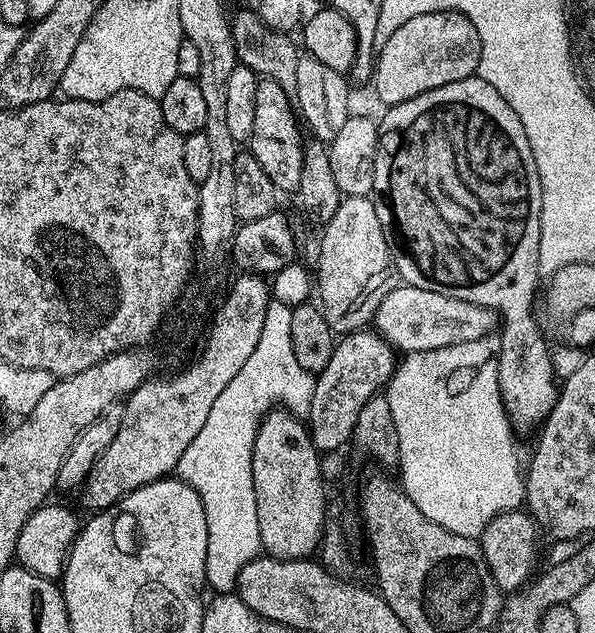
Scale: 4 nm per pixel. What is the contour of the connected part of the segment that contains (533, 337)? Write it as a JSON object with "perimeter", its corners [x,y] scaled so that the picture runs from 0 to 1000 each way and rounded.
{"perimeter":[[[803,120],[775,123],[775,130],[755,130],[755,136],[734,136],[728,142],[714,142],[714,148],[701,148],[701,155],[687,155],[672,164],[655,166],[644,185],[635,185],[637,216],[634,218],[634,250],[627,275],[627,314],[634,344],[640,344],[640,363],[647,363],[650,387],[664,415],[666,431],[679,449],[692,449],[708,458],[728,458],[734,464],[748,464],[755,471],[768,471],[775,477],[792,477],[802,483],[827,487],[842,507],[837,526],[839,577],[835,578],[835,603],[842,616],[845,640],[852,659],[867,678],[897,678],[911,671],[929,648],[933,632],[939,626],[941,608],[933,607],[936,589],[928,551],[919,551],[919,537],[892,494],[892,479],[901,479],[903,463],[909,455],[906,428],[906,371],[909,370],[909,288],[903,275],[903,256],[896,256],[896,237],[889,237],[889,218],[882,218],[882,204],[876,199],[876,186],[862,180],[855,161]]]}

